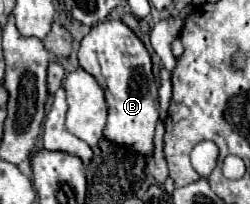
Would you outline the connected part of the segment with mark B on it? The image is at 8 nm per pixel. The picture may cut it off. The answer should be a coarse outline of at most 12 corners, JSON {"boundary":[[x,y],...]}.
{"boundary":[[119,18],[81,40],[109,106],[103,134],[153,154],[151,56]]}

